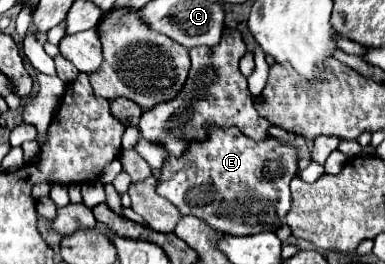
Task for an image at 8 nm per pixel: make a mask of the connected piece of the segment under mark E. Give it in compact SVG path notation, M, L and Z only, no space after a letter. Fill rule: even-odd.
M209 125L205 141L193 141L183 151L181 157L169 155L163 161L161 175L157 179L157 193L169 199L183 215L195 215L215 231L223 231L227 235L257 235L263 231L275 231L285 223L285 215L291 207L289 183L295 175L297 175L297 149L293 147L293 143L281 143L277 139L253 141L247 139L237 127L221 129ZM243 195L247 195L249 199L243 201Z

